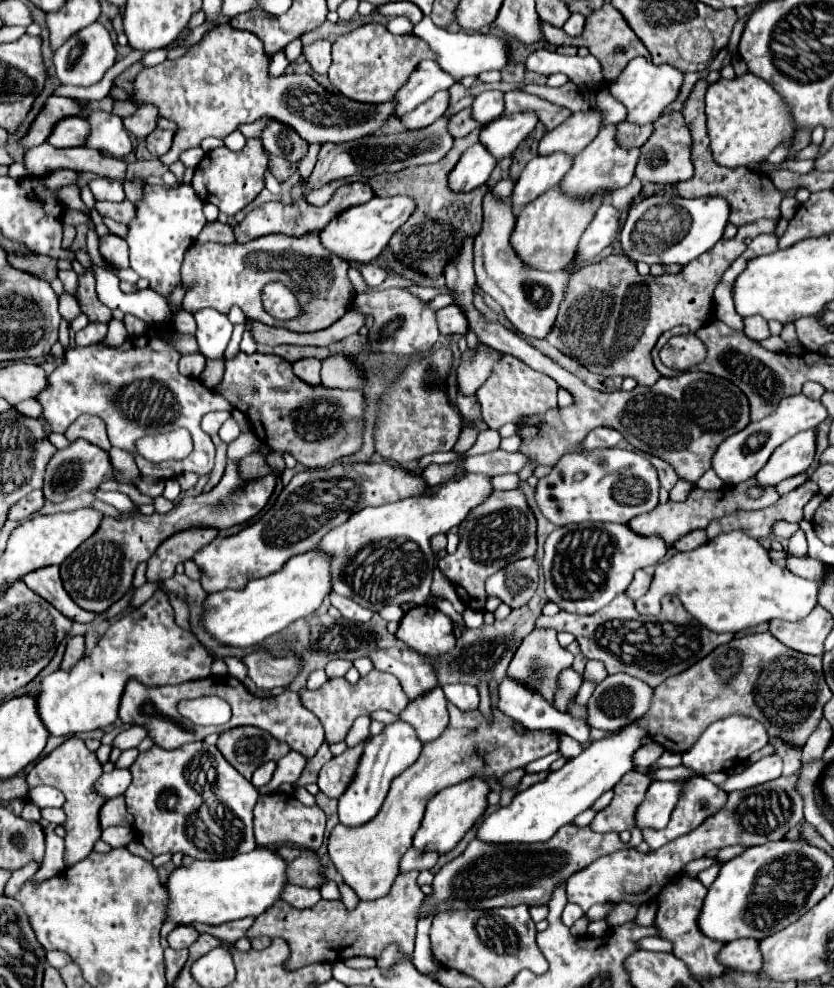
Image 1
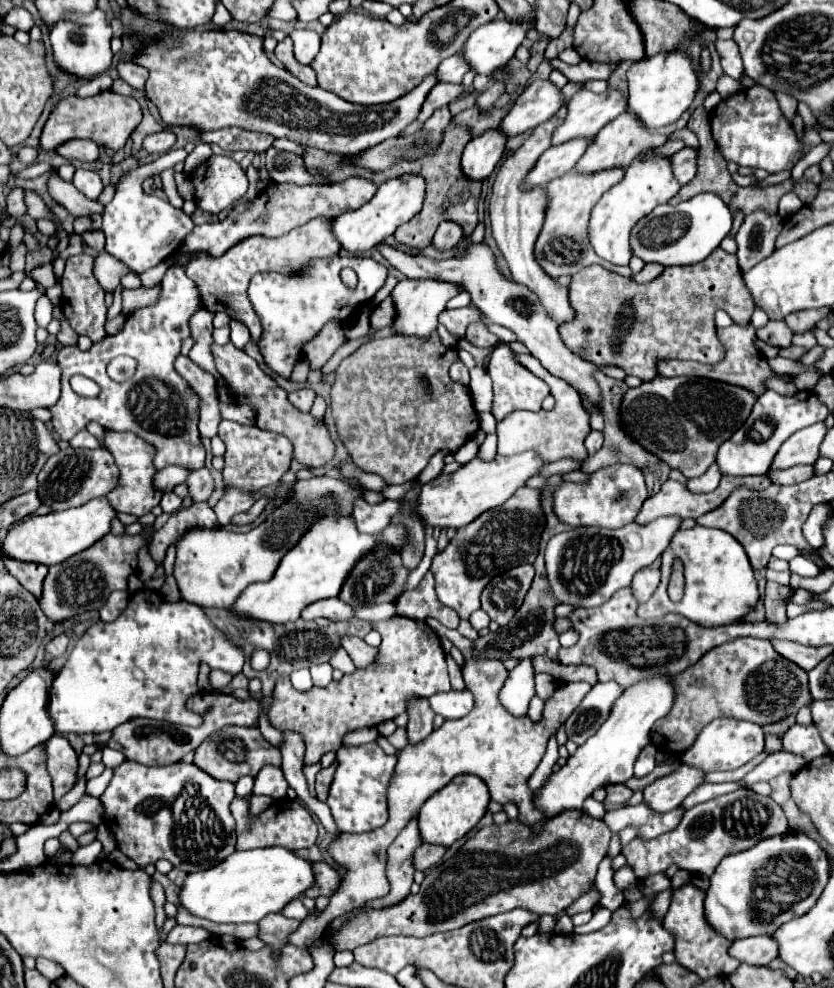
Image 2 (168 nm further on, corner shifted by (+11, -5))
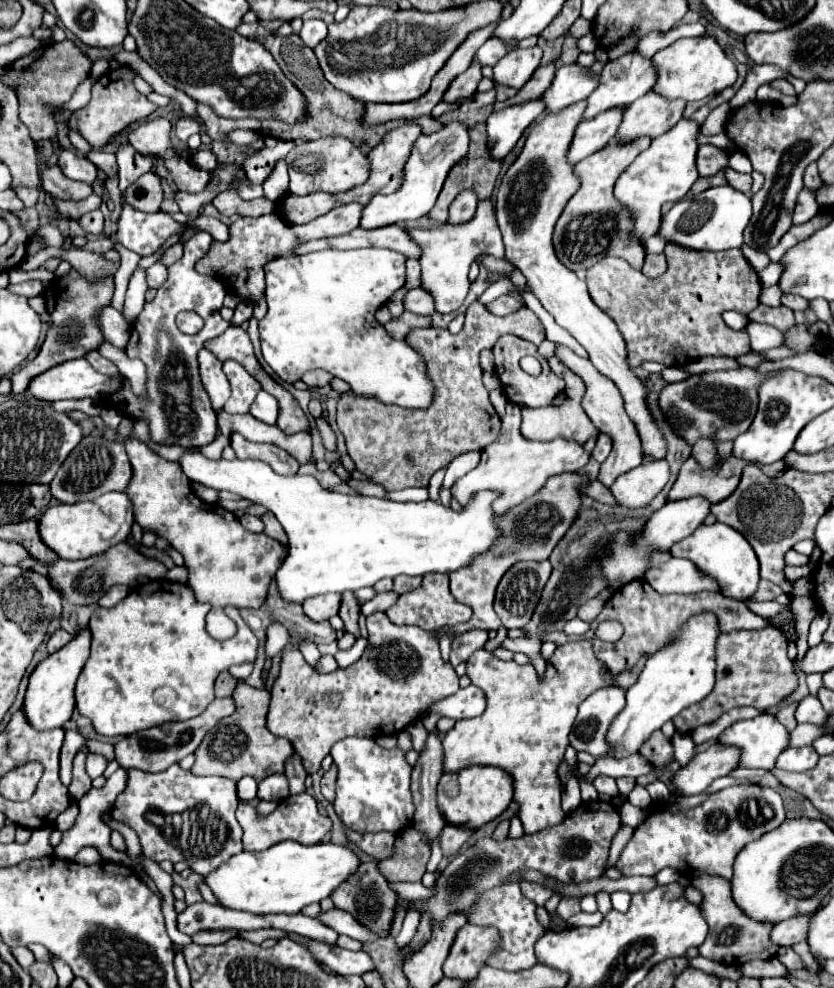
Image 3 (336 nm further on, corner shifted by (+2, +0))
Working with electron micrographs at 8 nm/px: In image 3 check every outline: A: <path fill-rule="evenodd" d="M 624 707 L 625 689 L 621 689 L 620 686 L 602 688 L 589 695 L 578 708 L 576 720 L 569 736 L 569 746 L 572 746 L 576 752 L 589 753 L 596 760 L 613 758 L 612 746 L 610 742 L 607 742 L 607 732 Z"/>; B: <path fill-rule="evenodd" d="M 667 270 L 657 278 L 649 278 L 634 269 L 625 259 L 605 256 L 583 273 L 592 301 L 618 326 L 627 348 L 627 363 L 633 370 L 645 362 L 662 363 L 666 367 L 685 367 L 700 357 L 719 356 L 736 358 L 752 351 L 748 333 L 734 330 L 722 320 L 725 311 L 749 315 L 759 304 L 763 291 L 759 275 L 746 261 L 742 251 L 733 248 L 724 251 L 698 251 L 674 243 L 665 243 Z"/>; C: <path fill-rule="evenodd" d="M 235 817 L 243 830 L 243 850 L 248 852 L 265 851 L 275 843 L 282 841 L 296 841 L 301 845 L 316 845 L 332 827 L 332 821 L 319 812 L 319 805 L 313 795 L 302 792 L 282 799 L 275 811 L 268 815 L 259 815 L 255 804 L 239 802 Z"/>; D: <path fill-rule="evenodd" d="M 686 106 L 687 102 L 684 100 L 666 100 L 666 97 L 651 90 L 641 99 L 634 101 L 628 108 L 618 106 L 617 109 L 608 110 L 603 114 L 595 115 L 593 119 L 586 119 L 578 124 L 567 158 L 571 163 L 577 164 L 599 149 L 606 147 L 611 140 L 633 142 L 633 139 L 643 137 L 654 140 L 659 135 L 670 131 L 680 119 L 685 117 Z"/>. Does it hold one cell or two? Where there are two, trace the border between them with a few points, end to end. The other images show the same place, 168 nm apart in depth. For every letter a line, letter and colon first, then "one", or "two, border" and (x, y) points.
A: one
B: one
C: one
D: two, border (625, 108), (622, 112), (617, 132), (612, 137), (613, 139)

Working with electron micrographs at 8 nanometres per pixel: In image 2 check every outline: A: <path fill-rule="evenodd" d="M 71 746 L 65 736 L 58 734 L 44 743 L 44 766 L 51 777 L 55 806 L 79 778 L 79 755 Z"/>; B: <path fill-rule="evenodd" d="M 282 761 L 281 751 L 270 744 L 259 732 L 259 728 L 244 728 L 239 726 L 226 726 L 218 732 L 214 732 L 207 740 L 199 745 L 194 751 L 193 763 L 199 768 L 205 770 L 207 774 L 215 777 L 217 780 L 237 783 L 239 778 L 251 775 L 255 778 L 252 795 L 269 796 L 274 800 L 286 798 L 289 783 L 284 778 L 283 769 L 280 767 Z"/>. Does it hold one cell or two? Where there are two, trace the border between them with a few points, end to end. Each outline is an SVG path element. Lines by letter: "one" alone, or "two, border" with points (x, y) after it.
A: one
B: two, border (279, 766), (266, 764), (254, 777)

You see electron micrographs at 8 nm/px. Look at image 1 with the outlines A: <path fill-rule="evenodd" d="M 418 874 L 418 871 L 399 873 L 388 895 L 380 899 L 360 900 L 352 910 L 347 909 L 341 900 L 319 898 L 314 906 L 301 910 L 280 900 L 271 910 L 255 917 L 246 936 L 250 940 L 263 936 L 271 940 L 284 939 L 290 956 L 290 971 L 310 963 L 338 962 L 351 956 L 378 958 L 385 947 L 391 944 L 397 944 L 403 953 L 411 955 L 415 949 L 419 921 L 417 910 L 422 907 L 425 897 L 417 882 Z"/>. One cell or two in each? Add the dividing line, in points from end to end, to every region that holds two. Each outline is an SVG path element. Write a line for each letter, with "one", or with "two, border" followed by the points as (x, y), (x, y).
A: one

